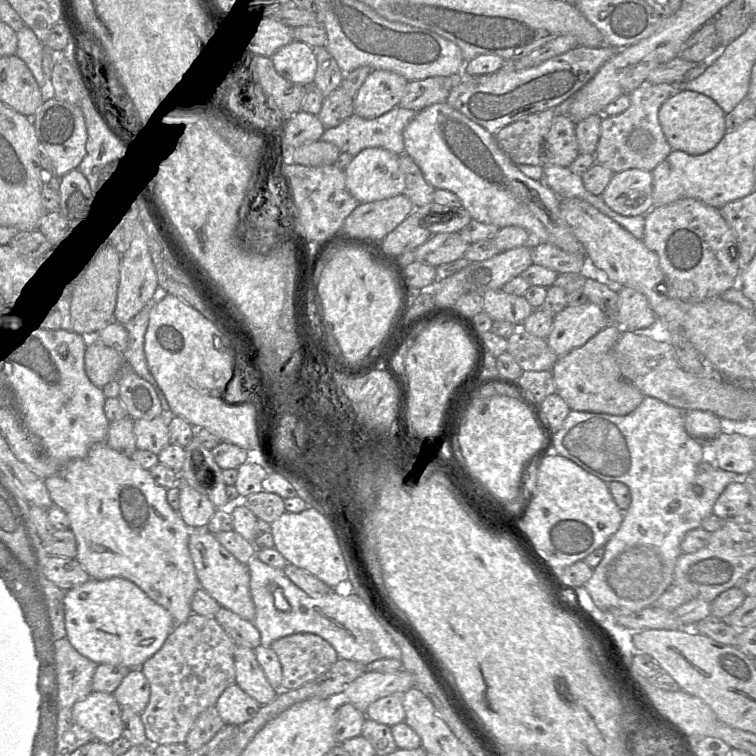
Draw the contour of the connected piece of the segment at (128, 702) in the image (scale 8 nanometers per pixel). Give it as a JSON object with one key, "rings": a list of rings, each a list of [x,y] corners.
{"rings":[[[131,669],[112,694],[122,708],[141,714],[148,705],[150,684],[141,669]]]}

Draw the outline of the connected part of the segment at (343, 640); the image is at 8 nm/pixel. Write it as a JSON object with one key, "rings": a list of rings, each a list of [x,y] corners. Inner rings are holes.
{"rings":[[[256,556],[248,562],[247,567],[250,575],[250,595],[255,606],[255,617],[252,622],[260,633],[260,645],[270,647],[279,638],[298,633],[311,633],[327,641],[340,659],[365,665],[379,659],[401,660],[402,653],[399,646],[377,620],[372,609],[357,595],[341,596],[332,590],[321,597],[311,597],[293,584],[282,570],[264,564]],[[268,583],[275,583],[278,586],[274,593],[267,589]]]}

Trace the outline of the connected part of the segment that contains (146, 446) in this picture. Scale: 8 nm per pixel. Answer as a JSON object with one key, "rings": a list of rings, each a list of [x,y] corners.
{"rings":[[[168,418],[134,420],[133,432],[138,450],[150,451],[158,455],[170,445]]]}

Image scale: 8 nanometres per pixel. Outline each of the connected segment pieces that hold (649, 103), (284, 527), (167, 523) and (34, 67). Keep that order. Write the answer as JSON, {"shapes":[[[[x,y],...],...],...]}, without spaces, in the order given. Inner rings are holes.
{"shapes":[[[[645,84],[632,91],[630,106],[616,116],[604,116],[595,152],[595,163],[614,174],[629,169],[652,171],[673,151],[662,131],[658,119],[661,105],[675,93],[672,84]]],[[[314,508],[299,514],[285,512],[271,523],[274,548],[289,564],[312,574],[329,587],[334,588],[348,579],[348,570],[342,555],[339,539],[324,514]]],[[[102,442],[95,444],[89,450],[86,457],[71,461],[59,473],[48,477],[44,481],[53,505],[61,508],[70,520],[70,529],[77,542],[76,560],[87,571],[90,579],[106,580],[114,577],[127,579],[138,586],[156,604],[165,608],[172,616],[175,626],[179,626],[187,621],[192,614],[192,597],[201,587],[188,548],[190,532],[192,530],[186,526],[179,513],[175,512],[168,504],[167,489],[155,483],[149,470],[142,468],[141,465],[131,457],[127,457],[110,448],[106,442]]],[[[24,26],[17,31],[17,50],[16,55],[21,58],[40,87],[46,82],[42,69],[43,46],[32,29]]]]}

